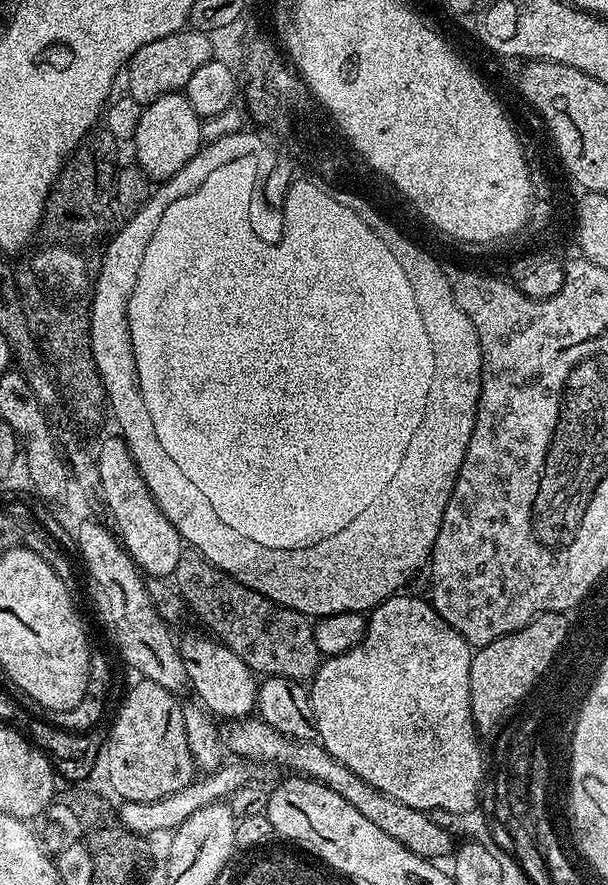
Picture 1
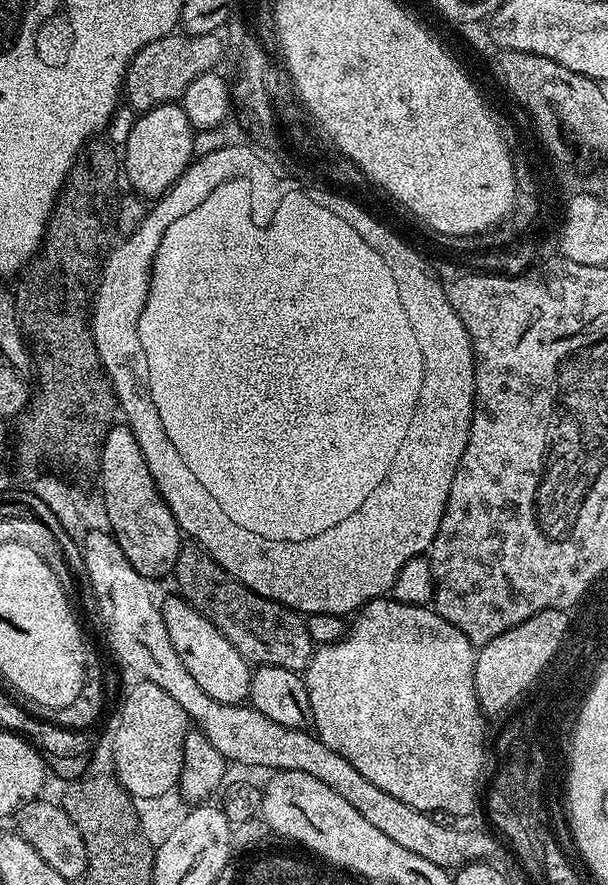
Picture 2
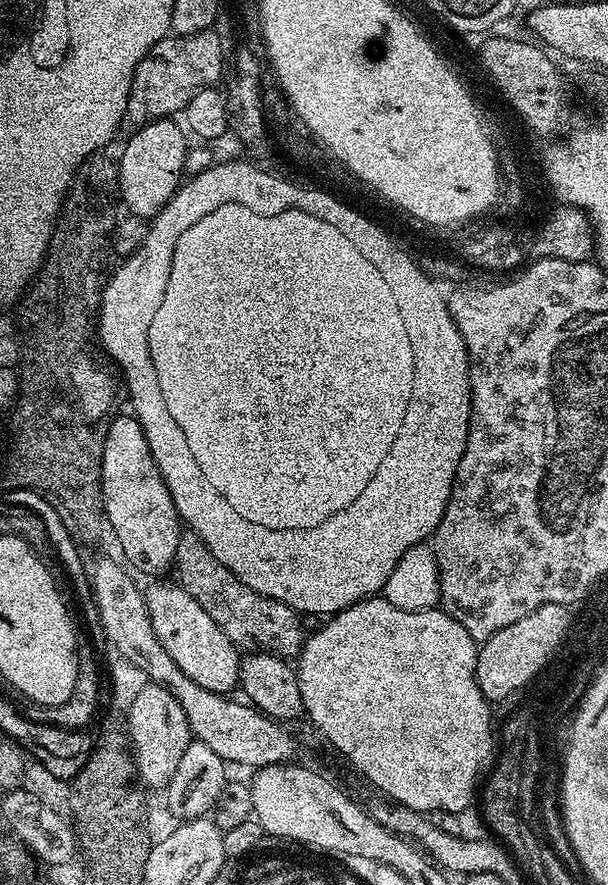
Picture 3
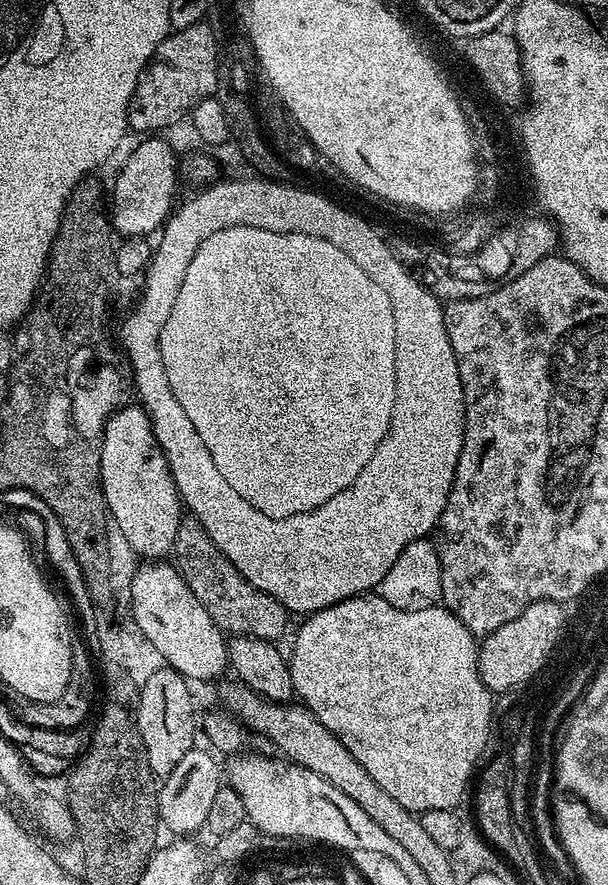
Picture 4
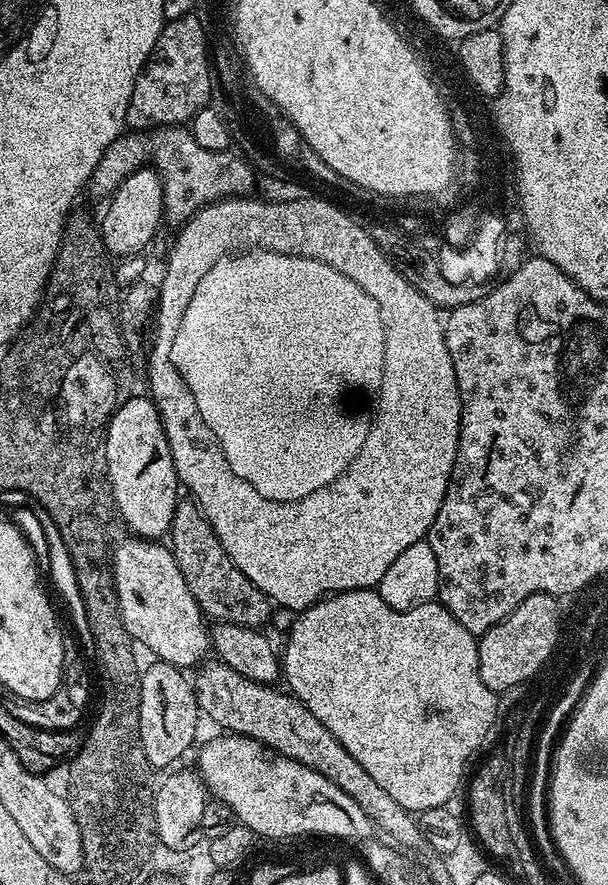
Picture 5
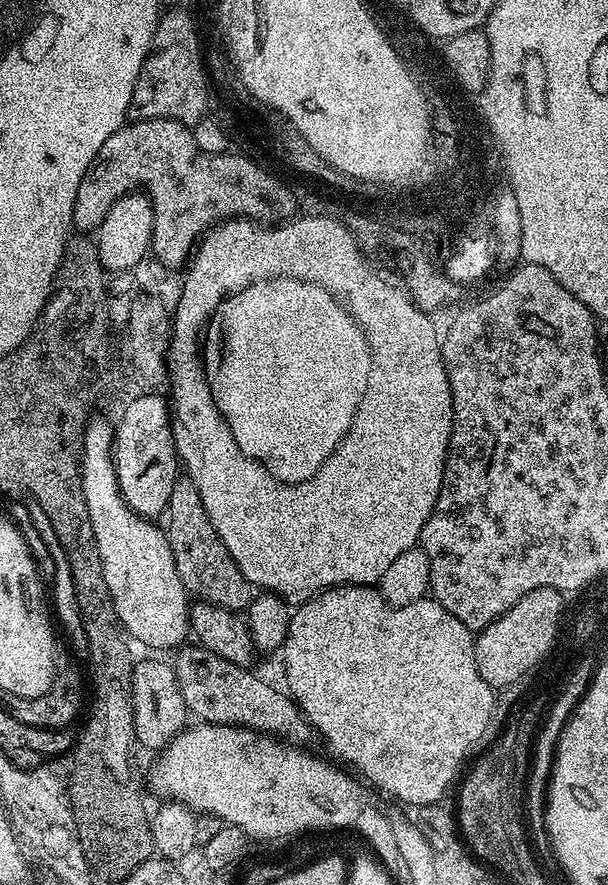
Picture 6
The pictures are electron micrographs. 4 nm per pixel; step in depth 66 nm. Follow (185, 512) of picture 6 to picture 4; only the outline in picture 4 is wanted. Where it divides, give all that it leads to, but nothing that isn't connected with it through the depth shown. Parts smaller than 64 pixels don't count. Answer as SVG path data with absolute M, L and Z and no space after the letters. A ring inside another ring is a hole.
M195 518L181 519L178 534L174 534L174 546L171 555L176 556L174 567L190 586L190 594L198 598L198 602L214 618L221 632L232 636L252 636L255 640L279 641L279 636L288 628L290 613L270 594L258 590L225 558L214 546L210 534Z

